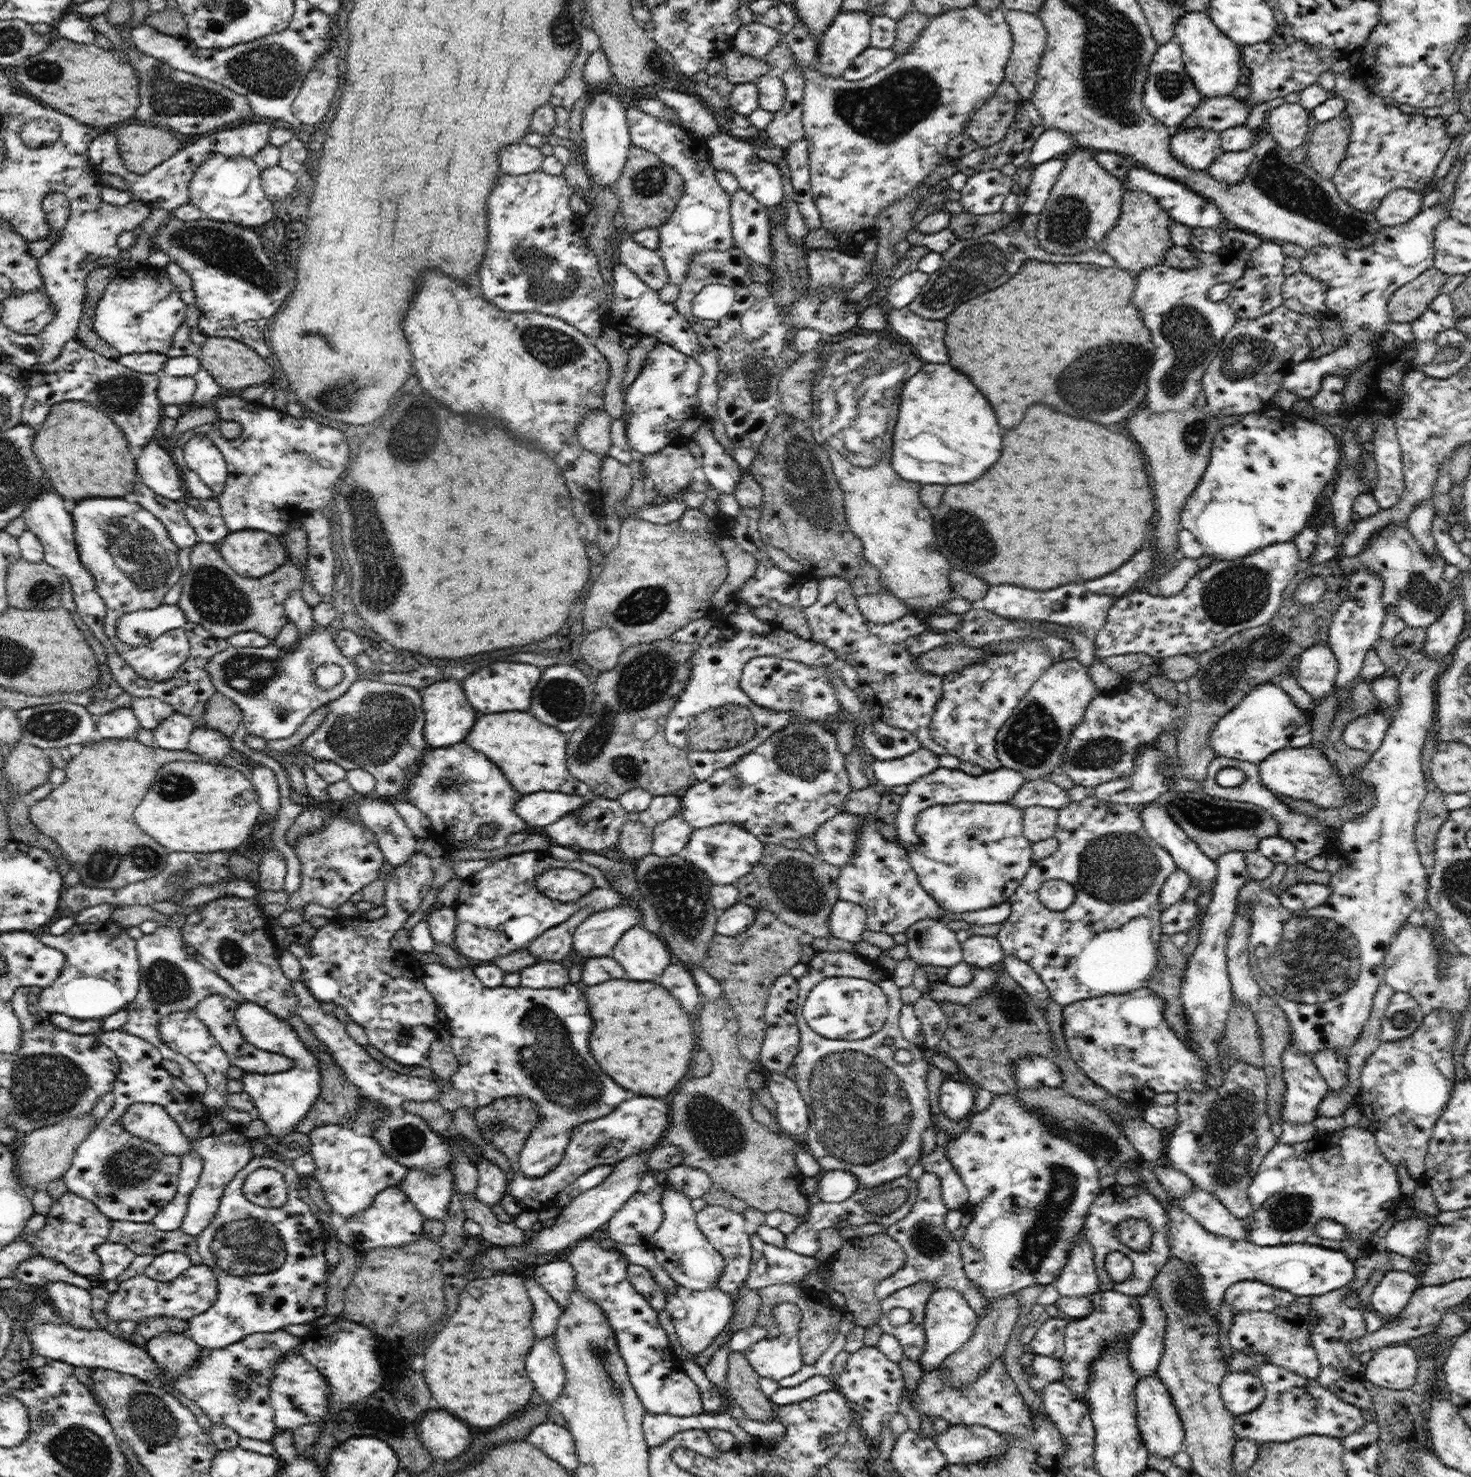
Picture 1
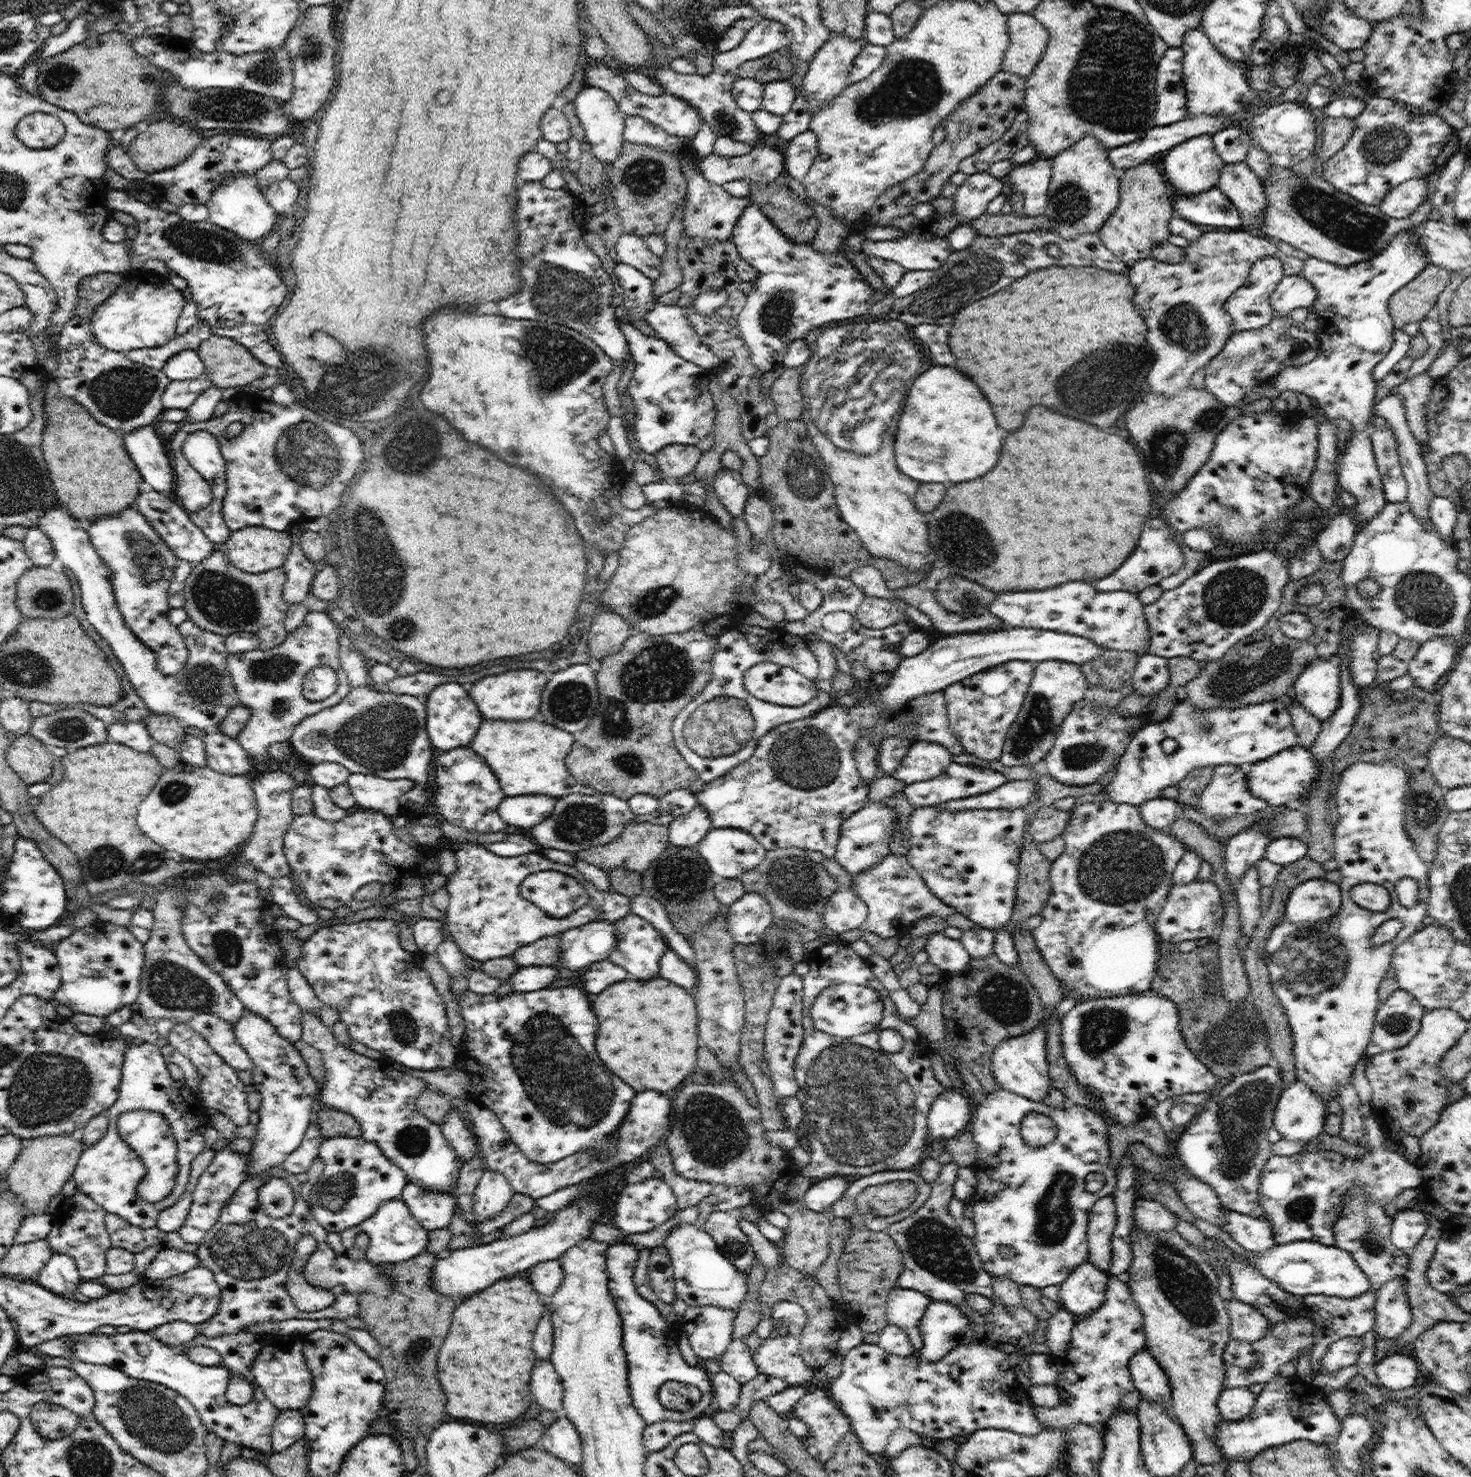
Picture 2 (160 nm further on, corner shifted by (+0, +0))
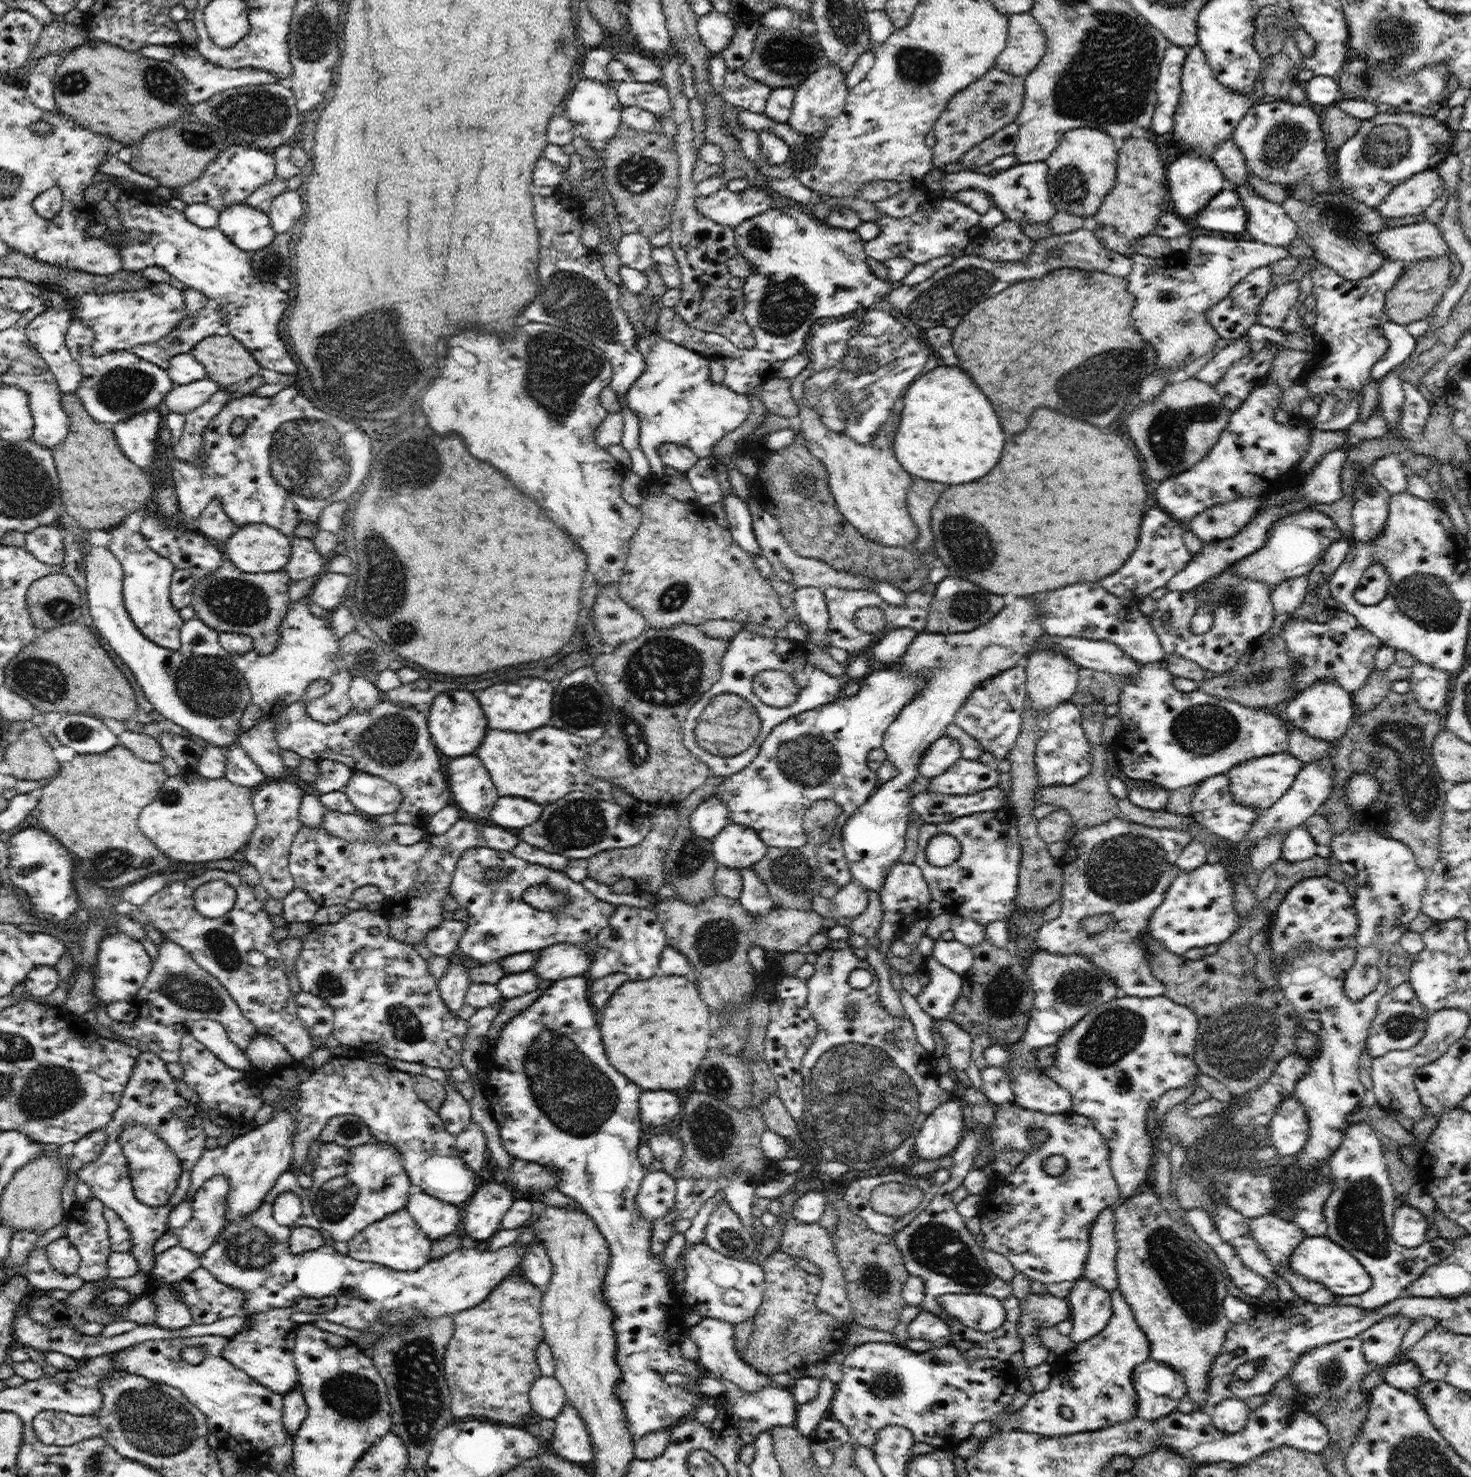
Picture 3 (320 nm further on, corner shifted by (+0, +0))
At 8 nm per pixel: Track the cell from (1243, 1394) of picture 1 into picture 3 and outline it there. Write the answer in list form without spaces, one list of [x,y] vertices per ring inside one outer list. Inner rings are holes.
[[[1233,1396],[1225,1398],[1210,1412],[1213,1425],[1224,1434],[1234,1434],[1244,1430],[1250,1409],[1246,1401]]]

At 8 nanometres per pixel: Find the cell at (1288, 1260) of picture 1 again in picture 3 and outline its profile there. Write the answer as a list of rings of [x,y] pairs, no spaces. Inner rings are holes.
[[[1327,1235],[1306,1237],[1292,1251],[1289,1267],[1301,1277],[1309,1281],[1319,1282],[1337,1296],[1352,1296],[1365,1293],[1373,1283],[1371,1274],[1360,1264],[1360,1261],[1343,1246],[1336,1244]]]

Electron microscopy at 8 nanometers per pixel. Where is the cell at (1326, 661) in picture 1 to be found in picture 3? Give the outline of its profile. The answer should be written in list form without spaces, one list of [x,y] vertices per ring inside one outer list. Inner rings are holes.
[[[1323,678],[1292,697],[1289,700],[1286,714],[1288,714],[1289,723],[1296,729],[1306,731],[1306,735],[1333,742],[1345,737],[1345,733],[1353,723],[1355,708],[1352,694],[1346,692],[1335,680]]]

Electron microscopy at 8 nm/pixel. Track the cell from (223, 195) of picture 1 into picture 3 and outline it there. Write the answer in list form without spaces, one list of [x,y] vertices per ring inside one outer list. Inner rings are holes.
[[[246,202],[226,206],[219,211],[217,226],[236,247],[244,250],[250,257],[270,245],[277,235],[268,212],[256,210]]]

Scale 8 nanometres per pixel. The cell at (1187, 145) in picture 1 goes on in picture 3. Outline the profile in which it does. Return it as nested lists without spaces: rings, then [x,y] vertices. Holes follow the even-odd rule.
[[[1184,153],[1169,164],[1165,171],[1167,176],[1168,199],[1173,208],[1188,223],[1193,225],[1197,214],[1225,187],[1227,187],[1222,171],[1212,157],[1200,153]]]

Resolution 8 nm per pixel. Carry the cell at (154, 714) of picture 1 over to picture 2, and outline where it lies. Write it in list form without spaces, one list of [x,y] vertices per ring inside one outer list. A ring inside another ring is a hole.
[[[153,712],[146,720],[148,734],[155,742],[164,744],[174,750],[179,750],[186,734],[186,725],[173,714],[158,714]]]

